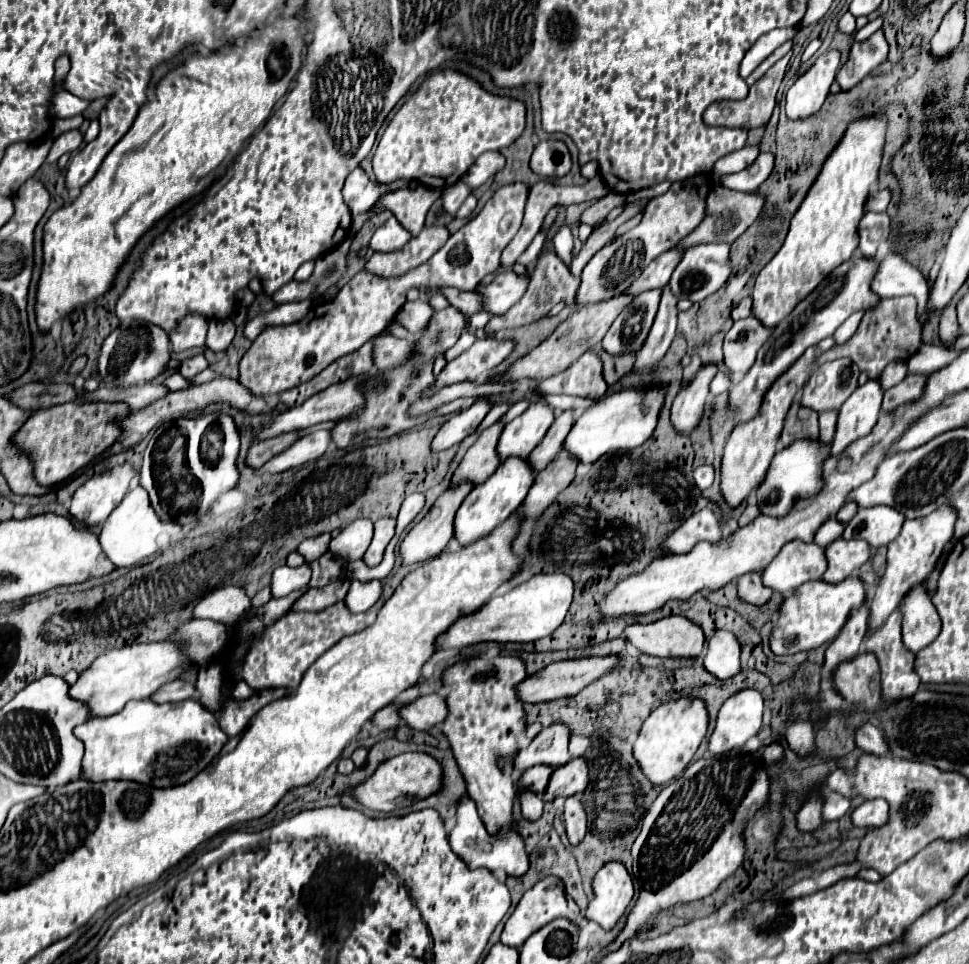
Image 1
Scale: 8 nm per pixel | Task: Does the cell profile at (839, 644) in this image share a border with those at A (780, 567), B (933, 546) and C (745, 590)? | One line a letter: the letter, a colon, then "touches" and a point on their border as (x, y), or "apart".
A: apart
B: touches (869, 613)
C: apart

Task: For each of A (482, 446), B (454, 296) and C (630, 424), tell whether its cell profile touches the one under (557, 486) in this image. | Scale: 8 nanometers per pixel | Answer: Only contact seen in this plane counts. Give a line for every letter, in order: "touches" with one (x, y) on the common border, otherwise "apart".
A: apart
B: apart
C: touches (572, 453)

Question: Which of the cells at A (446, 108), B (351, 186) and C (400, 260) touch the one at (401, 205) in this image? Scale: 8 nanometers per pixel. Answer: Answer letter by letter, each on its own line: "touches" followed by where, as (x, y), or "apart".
A: touches (430, 187)
B: touches (398, 189)
C: touches (418, 232)

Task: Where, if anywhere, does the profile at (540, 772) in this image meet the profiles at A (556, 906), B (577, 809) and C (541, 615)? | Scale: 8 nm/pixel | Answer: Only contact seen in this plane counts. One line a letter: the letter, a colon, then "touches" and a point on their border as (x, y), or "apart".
A: apart
B: apart
C: apart

